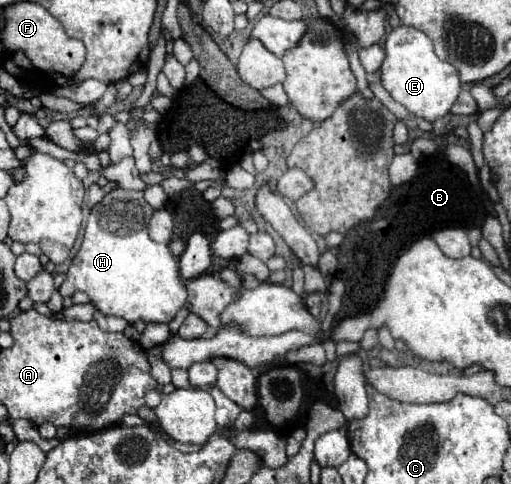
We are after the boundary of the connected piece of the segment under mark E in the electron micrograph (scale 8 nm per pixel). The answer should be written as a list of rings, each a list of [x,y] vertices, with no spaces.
[[[395,27],[385,41],[385,61],[381,65],[381,85],[391,93],[391,97],[401,103],[411,115],[435,121],[445,117],[453,103],[457,101],[457,95],[461,91],[461,79],[459,71],[439,59],[433,51],[433,41],[415,27]]]

